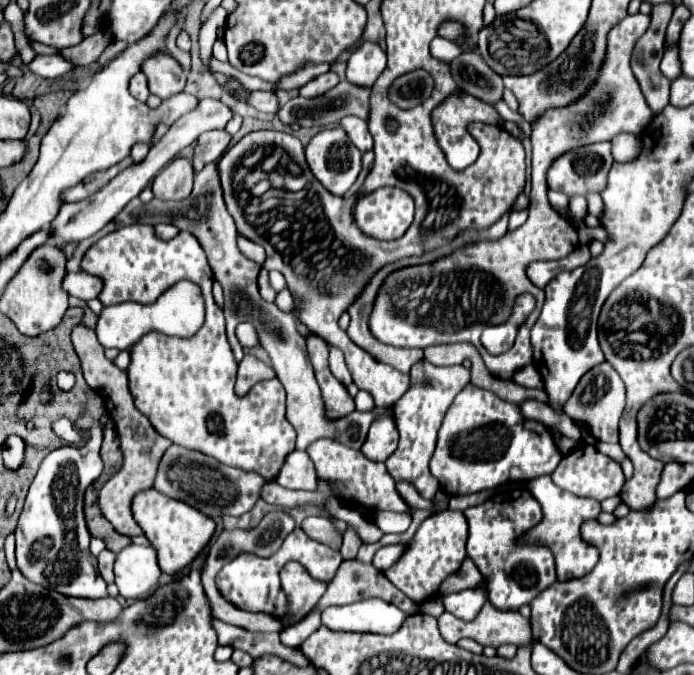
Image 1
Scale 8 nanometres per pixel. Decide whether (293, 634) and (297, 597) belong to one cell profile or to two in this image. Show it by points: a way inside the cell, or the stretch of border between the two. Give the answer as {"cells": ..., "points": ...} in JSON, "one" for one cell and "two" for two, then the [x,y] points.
{"cells":"two","points":[[284,625],[297,623],[298,621],[301,621],[305,616],[307,616],[307,614],[309,614],[310,612]]}

